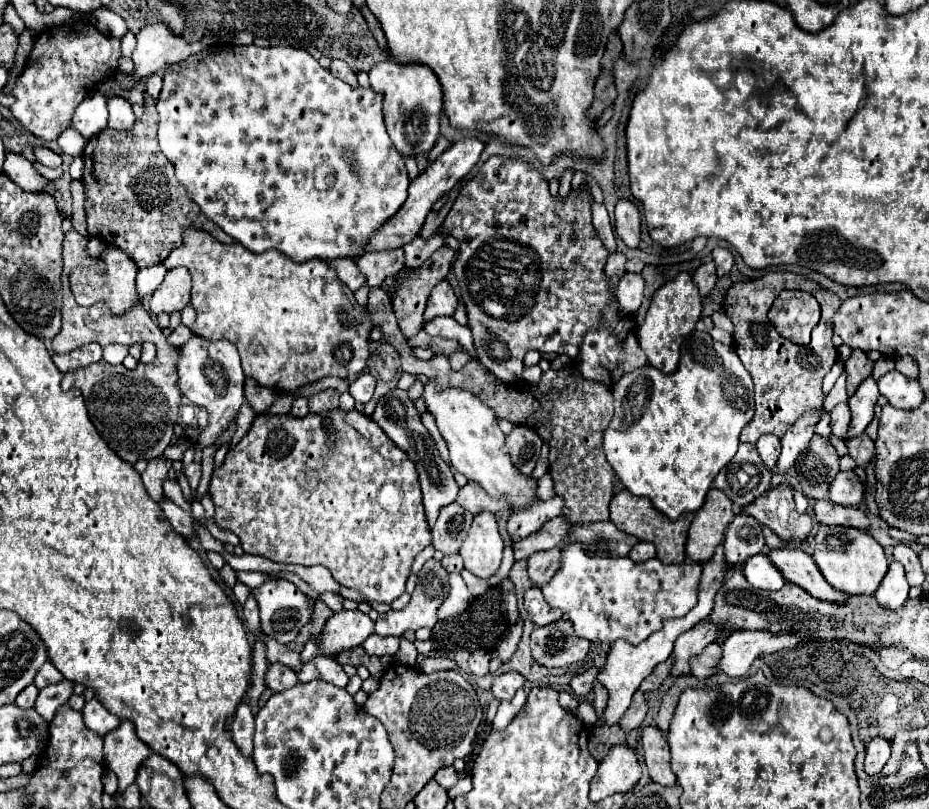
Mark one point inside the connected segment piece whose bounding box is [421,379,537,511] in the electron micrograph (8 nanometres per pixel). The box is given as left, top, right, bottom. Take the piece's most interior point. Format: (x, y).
(470, 429)

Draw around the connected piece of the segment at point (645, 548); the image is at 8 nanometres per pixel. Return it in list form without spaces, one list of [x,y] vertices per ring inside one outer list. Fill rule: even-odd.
[[[637,543],[637,545],[631,549],[629,559],[635,561],[635,563],[643,563],[643,561],[647,561],[647,559],[653,559],[655,555],[657,555],[655,545],[651,545],[651,543]]]

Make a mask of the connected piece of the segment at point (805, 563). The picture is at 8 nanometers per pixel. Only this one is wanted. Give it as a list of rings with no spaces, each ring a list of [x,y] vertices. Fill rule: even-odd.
[[[771,549],[767,555],[779,567],[779,571],[785,575],[785,579],[789,583],[801,585],[801,589],[811,593],[811,597],[815,597],[819,601],[831,601],[837,605],[847,601],[845,593],[827,585],[827,581],[819,573],[819,567],[811,559],[811,555],[807,555],[805,551],[801,551],[801,549]]]

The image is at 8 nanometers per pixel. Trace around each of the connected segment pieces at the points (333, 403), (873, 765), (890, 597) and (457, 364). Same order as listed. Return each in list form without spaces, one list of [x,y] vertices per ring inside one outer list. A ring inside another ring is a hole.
[[[325,389],[309,399],[309,409],[311,413],[323,413],[339,407],[339,391],[335,389]]]
[[[875,737],[867,745],[867,757],[865,757],[865,773],[867,775],[879,775],[883,765],[889,761],[891,755],[891,743],[883,737]]]
[[[891,561],[885,579],[875,591],[877,601],[881,607],[899,609],[907,601],[907,593],[909,593],[909,583],[905,579],[905,569],[897,561]]]
[[[459,347],[459,349],[449,357],[449,363],[451,363],[453,371],[459,371],[469,359],[471,359],[471,353],[469,353],[465,347]]]

